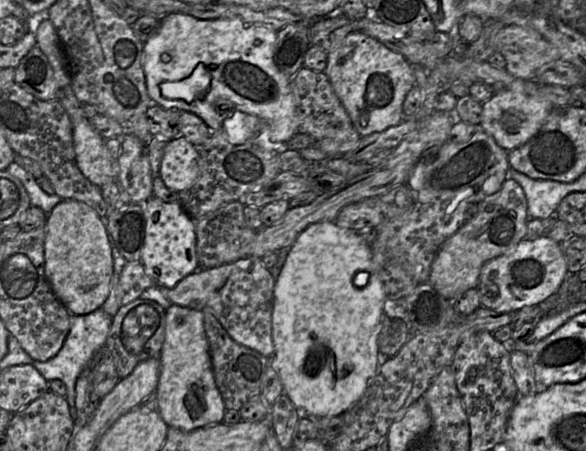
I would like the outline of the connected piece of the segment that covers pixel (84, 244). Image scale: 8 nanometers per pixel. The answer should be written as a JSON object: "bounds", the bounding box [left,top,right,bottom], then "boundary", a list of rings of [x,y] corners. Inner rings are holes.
{"bounds":[44,199,113,315],"boundary":[[[64,199],[48,214],[44,240],[45,277],[72,315],[86,315],[102,307],[113,274],[111,240],[97,212],[84,202]]]}

